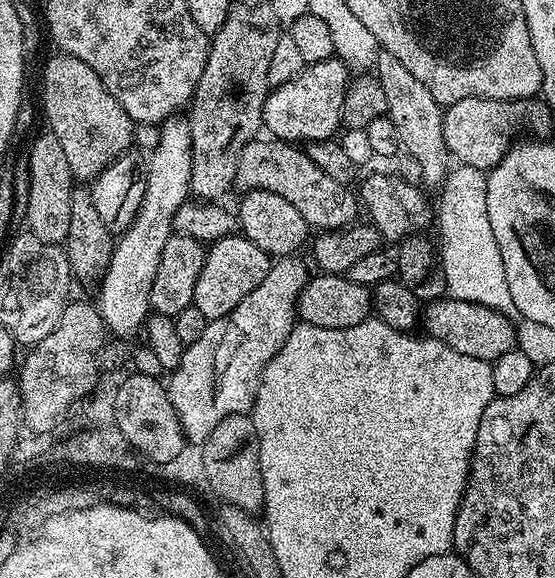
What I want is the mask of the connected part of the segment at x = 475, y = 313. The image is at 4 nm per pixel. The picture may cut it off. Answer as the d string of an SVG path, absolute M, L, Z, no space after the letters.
M442 298L428 301L423 308L423 328L424 324L426 328L424 331L432 339L451 346L451 350L467 354L467 358L492 362L518 347L517 332L509 323L510 321L500 312L491 310L487 306L479 306L475 302Z

